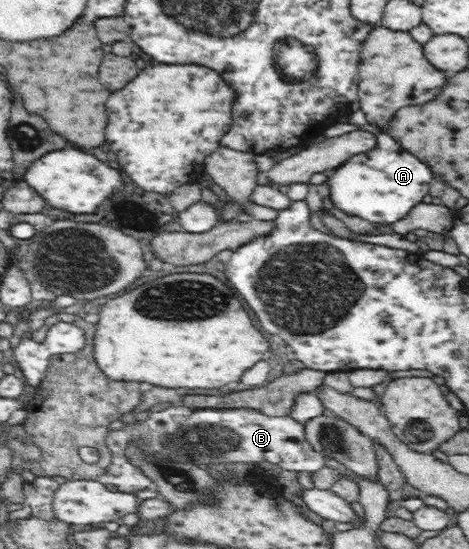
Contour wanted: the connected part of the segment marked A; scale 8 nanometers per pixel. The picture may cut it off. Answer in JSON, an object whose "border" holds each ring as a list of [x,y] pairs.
{"border":[[[378,132],[375,148],[349,158],[339,170],[329,173],[329,197],[339,210],[349,212],[349,216],[391,225],[405,218],[415,204],[423,203],[433,176],[429,163],[405,150],[387,133]]]}

